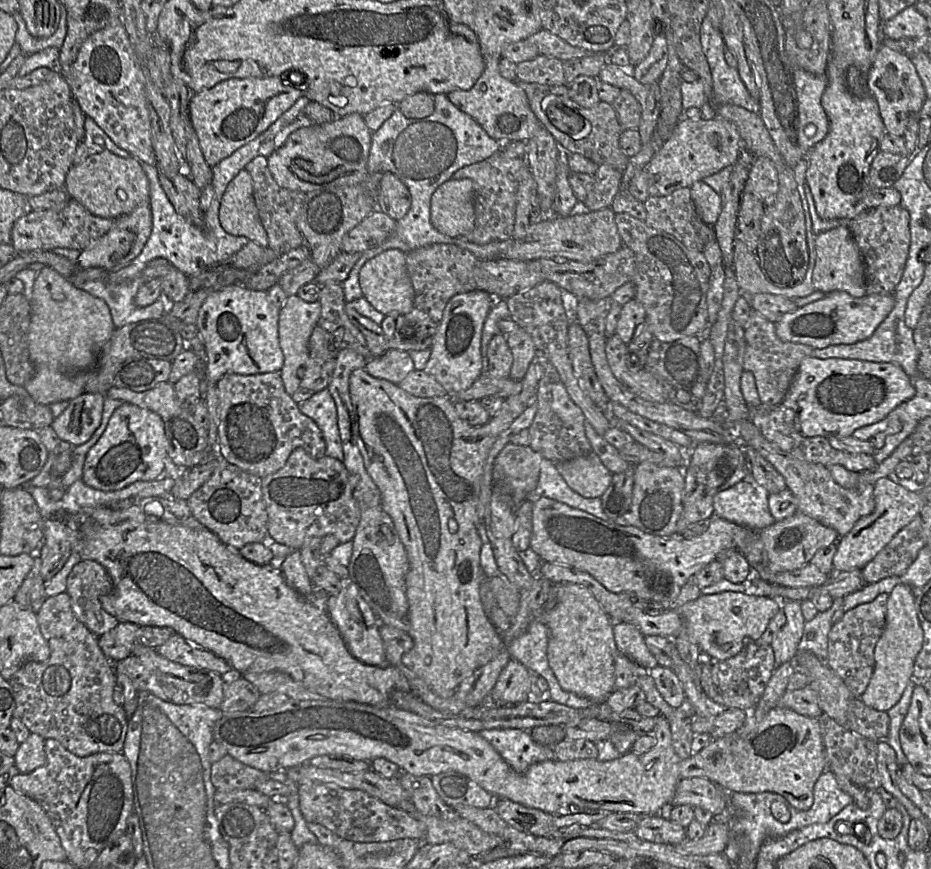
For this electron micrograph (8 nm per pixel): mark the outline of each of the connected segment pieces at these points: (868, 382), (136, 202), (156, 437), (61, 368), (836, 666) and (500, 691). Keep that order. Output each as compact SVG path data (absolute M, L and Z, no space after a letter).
M808 357L802 360L781 405L797 413L802 435L830 439L850 436L856 429L882 421L915 393L912 379L897 364Z
M108 151L92 155L72 167L66 176L64 190L91 214L116 220L145 205L150 198L149 180L140 162L133 157L121 158Z
M123 403L113 412L103 434L88 450L81 480L91 488L113 491L137 481L155 480L168 470L168 440L161 417L148 409Z
M42 267L37 271L30 300L31 321L28 331L28 345L30 359L34 365L34 375L25 384L27 393L39 403L50 405L68 400L86 393L74 381L72 374L90 368L96 358L98 348L105 343L115 330L110 310L106 303L81 289L49 267Z
M880 594L872 602L846 611L828 635L828 656L825 662L855 698L860 698L865 692L874 672L874 651L885 630L887 599L887 594Z
M510 659L492 690L490 704L514 706L527 702L530 697L530 671L520 662Z

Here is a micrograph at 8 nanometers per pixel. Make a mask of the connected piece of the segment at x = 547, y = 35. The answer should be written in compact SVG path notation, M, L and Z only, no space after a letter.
M546 30L534 33L525 41L536 45L541 55L555 57L562 61L587 57L596 53L572 46L562 38Z

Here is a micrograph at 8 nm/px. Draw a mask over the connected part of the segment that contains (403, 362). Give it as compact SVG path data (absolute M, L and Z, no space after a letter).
M390 349L377 358L368 359L364 370L371 376L399 384L415 368L408 351Z

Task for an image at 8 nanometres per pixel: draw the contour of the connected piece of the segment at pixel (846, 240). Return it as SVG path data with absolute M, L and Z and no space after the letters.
M838 226L818 234L815 239L815 250L816 259L812 271L812 284L815 290L825 294L844 291L856 298L866 296L863 255L846 226Z

